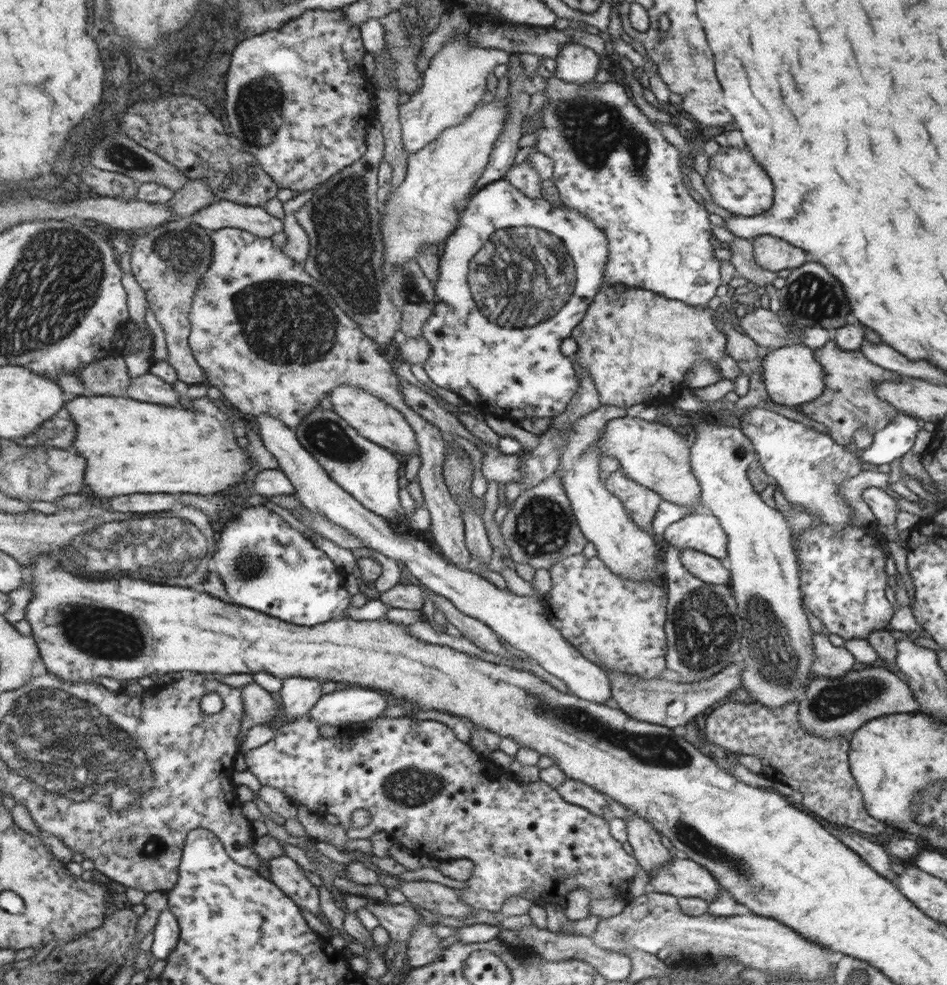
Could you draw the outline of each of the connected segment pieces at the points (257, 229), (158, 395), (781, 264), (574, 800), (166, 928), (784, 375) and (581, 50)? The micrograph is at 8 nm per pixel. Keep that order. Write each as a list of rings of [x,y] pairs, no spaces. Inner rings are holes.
[[[217,200],[189,218],[211,232],[221,228],[242,228],[262,238],[272,238],[285,232],[285,221],[272,216],[265,207],[240,204],[232,200]]]
[[[151,373],[136,379],[132,378],[132,387],[126,394],[130,398],[142,402],[153,402],[166,406],[185,406],[182,395],[173,384],[168,384],[160,376],[154,376]]]
[[[762,234],[752,239],[753,253],[764,270],[772,272],[793,269],[806,263],[807,252],[780,237]]]
[[[566,778],[557,789],[560,797],[574,805],[582,806],[596,816],[611,817],[610,802],[603,793],[580,781]]]
[[[166,907],[166,910],[162,911],[162,918],[154,933],[155,941],[152,951],[158,959],[167,961],[178,948],[182,936],[181,925],[171,907]]]
[[[796,344],[761,353],[759,366],[762,367],[762,382],[773,403],[799,408],[804,402],[816,400],[824,390],[824,368],[819,364],[815,351],[806,345]]]
[[[566,43],[557,54],[556,70],[552,72],[559,79],[583,85],[594,82],[598,72],[598,56],[586,45]]]

